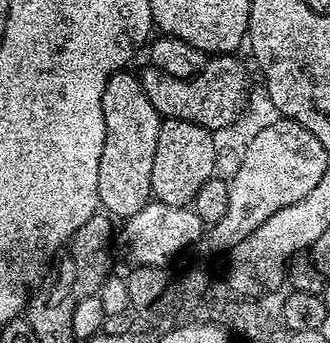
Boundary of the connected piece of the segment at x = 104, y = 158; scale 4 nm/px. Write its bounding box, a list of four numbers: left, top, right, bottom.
[97,69,163,221]

